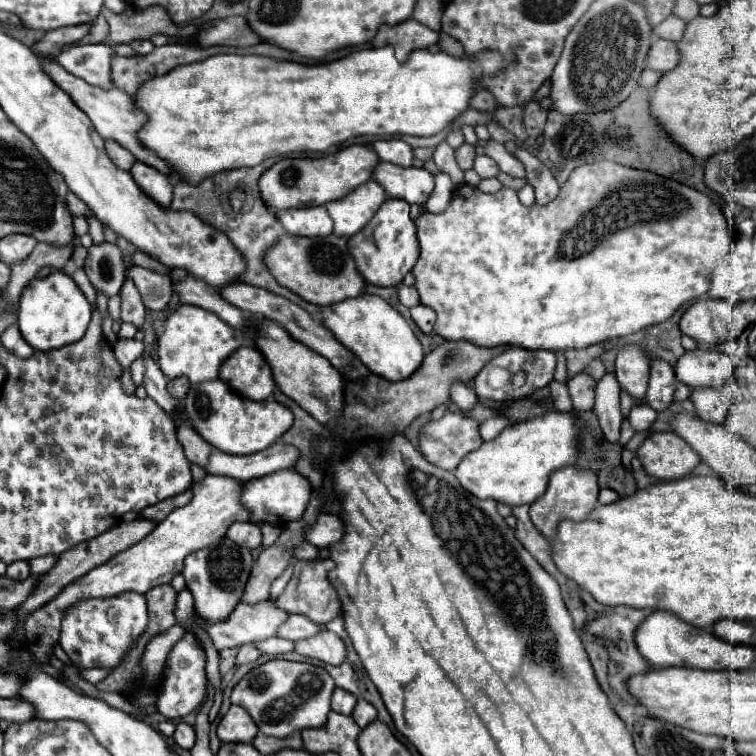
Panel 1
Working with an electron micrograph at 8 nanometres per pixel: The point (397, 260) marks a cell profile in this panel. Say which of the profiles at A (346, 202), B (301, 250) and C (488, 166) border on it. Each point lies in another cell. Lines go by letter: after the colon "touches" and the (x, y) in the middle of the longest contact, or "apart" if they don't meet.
A: touches (368, 221)
B: touches (354, 262)
C: apart

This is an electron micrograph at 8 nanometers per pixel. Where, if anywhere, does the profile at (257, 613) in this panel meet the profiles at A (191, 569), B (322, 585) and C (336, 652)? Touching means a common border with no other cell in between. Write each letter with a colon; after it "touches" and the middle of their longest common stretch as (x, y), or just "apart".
A: touches (216, 621)
B: touches (280, 607)
C: apart

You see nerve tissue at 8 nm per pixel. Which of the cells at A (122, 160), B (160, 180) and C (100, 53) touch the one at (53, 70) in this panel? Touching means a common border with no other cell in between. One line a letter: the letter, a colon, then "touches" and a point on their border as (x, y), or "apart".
A: touches (123, 146)
B: touches (154, 167)
C: touches (80, 77)

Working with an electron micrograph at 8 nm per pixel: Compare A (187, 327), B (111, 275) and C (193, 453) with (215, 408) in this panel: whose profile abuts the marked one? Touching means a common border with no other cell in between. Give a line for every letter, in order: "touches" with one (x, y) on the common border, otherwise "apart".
A: touches (203, 381)
B: apart
C: touches (197, 432)

